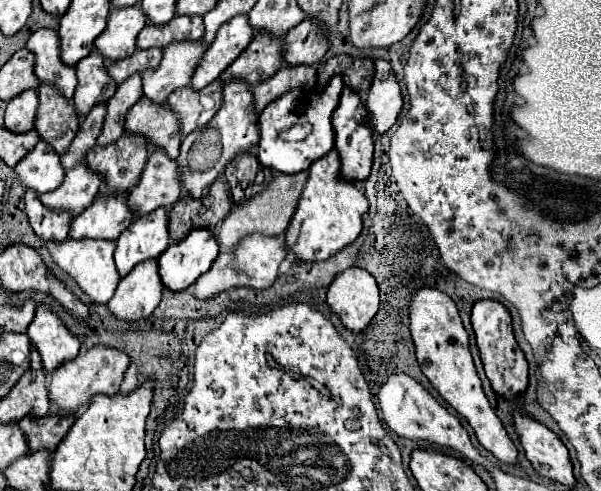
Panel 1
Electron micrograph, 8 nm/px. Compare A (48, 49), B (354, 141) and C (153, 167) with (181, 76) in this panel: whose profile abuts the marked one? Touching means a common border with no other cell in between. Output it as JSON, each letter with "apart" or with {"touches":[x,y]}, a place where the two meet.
{"A":"apart","B":"apart","C":"apart"}

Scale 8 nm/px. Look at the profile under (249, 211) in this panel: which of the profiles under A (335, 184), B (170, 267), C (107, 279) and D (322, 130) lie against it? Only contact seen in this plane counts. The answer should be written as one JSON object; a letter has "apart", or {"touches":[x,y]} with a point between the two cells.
{"A":{"touches":[296,204]},"B":{"touches":[216,240]},"C":"apart","D":{"touches":[289,174]}}

